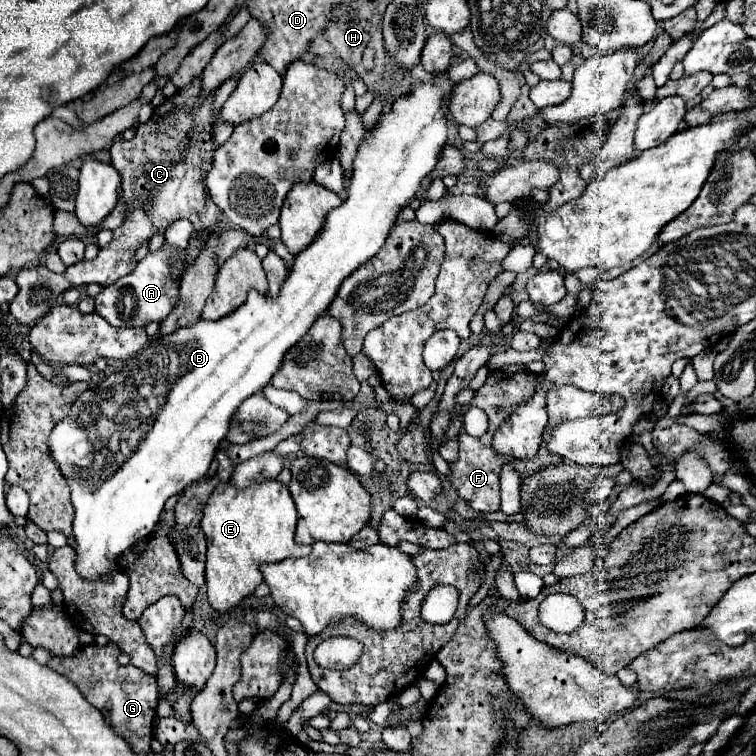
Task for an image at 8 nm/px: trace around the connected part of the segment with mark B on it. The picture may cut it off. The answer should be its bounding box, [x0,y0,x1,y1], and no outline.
[48,70,454,580]

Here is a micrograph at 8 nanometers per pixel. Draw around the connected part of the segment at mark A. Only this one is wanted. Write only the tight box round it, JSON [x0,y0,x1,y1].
[96,246,178,326]

